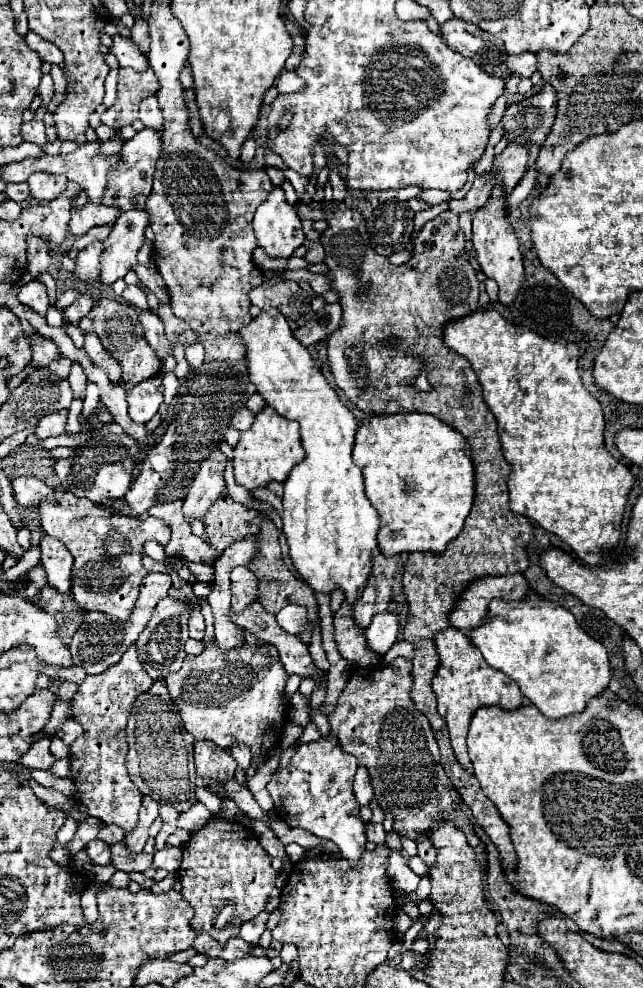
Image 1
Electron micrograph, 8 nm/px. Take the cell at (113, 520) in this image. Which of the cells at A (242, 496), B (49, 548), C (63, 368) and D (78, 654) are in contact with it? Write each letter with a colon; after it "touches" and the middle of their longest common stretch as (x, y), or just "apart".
A: apart
B: touches (69, 553)
C: apart
D: touches (132, 609)

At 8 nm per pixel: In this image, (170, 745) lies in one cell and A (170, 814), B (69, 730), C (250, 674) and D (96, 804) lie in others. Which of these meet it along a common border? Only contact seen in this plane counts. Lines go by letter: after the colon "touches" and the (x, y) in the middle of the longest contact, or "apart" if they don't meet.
A: touches (172, 806)
B: apart
C: touches (178, 710)
D: touches (127, 742)

